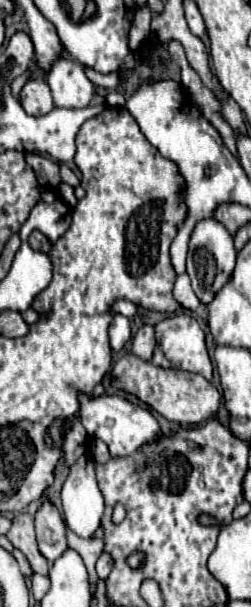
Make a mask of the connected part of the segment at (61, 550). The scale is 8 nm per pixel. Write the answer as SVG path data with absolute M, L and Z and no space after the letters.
M43 504L35 514L35 528L37 528L37 542L39 552L49 560L55 562L67 552L67 538L65 538L65 522L59 510L53 504Z

